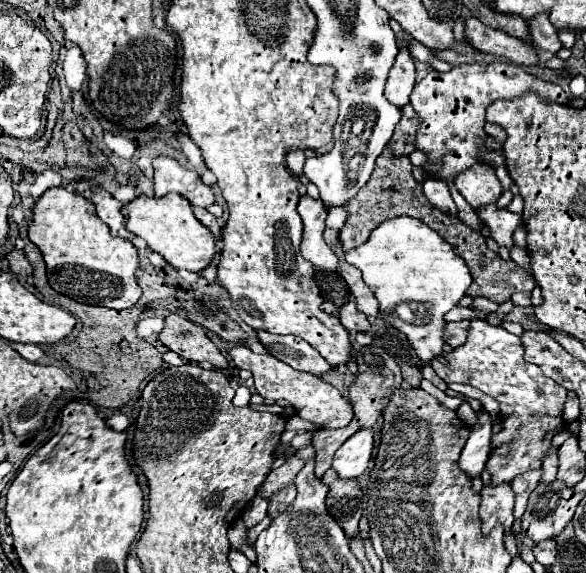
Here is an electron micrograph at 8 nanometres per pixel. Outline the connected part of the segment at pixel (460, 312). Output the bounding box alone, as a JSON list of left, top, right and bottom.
[444,307,488,321]

